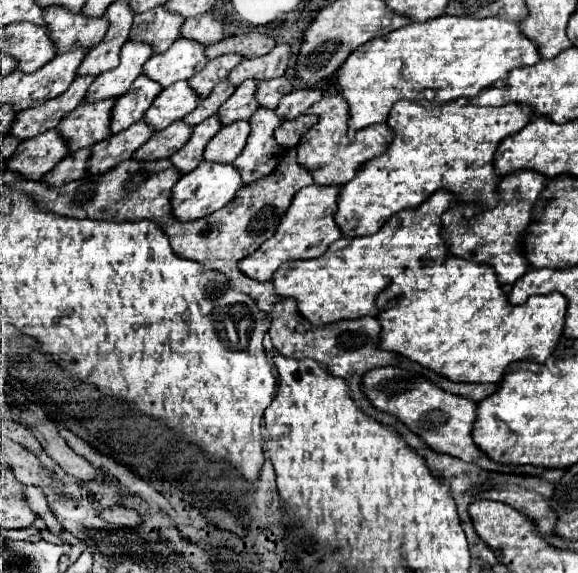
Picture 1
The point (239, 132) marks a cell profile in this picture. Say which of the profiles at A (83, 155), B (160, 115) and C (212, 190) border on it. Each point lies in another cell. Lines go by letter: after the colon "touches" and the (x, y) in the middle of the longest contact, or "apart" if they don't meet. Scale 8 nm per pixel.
A: apart
B: apart
C: touches (218, 161)

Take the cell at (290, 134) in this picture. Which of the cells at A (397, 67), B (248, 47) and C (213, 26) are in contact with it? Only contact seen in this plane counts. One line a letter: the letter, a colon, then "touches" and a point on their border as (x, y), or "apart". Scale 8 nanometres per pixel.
A: apart
B: apart
C: apart

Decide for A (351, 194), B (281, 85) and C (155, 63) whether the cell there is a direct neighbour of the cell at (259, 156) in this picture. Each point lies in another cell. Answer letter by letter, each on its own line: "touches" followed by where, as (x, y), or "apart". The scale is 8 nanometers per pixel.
A: apart
B: touches (267, 108)
C: apart

